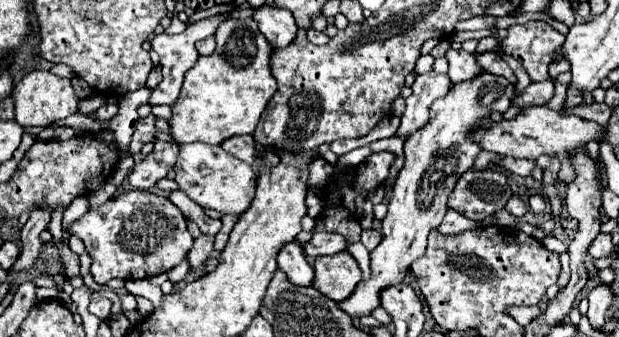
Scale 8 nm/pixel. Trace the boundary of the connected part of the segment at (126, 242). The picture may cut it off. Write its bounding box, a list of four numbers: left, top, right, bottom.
[70,191,194,285]

